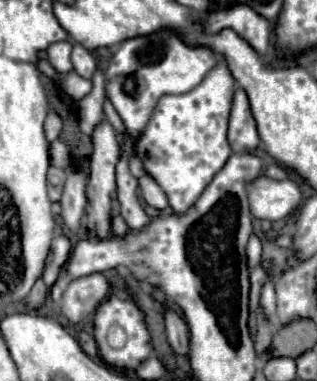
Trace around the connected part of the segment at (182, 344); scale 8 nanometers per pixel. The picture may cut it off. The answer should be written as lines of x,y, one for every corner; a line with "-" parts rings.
166,311
166,335
176,355
188,355
190,343
188,343
186,321
172,311

